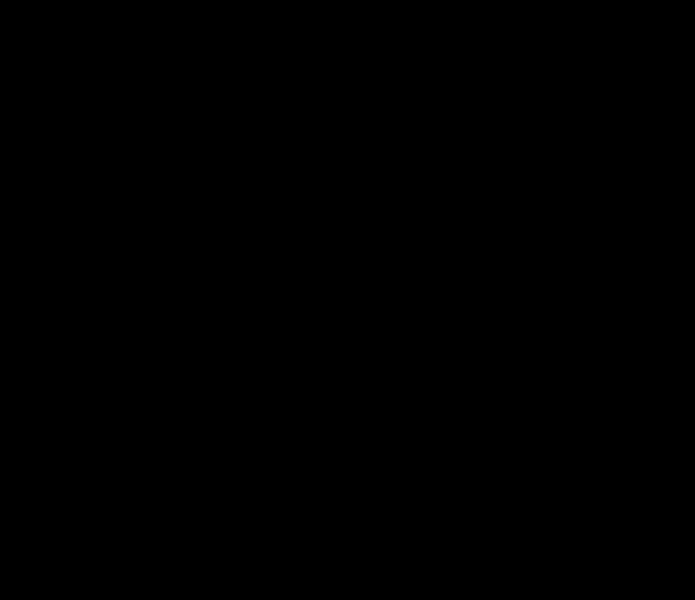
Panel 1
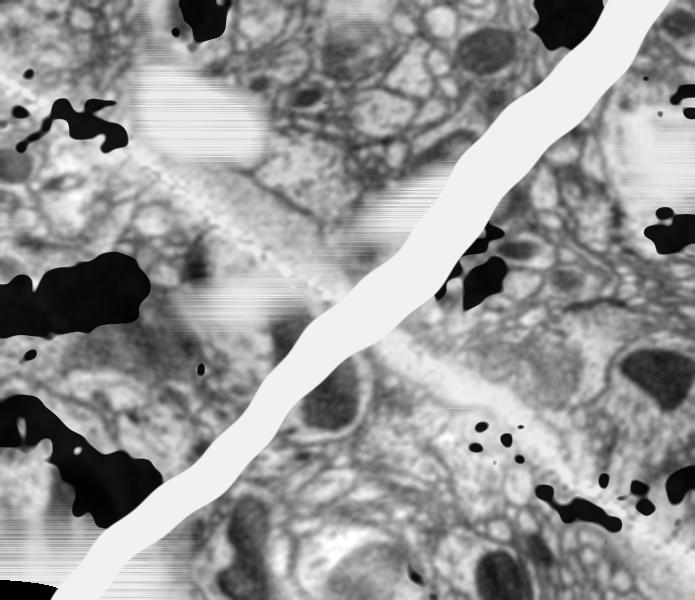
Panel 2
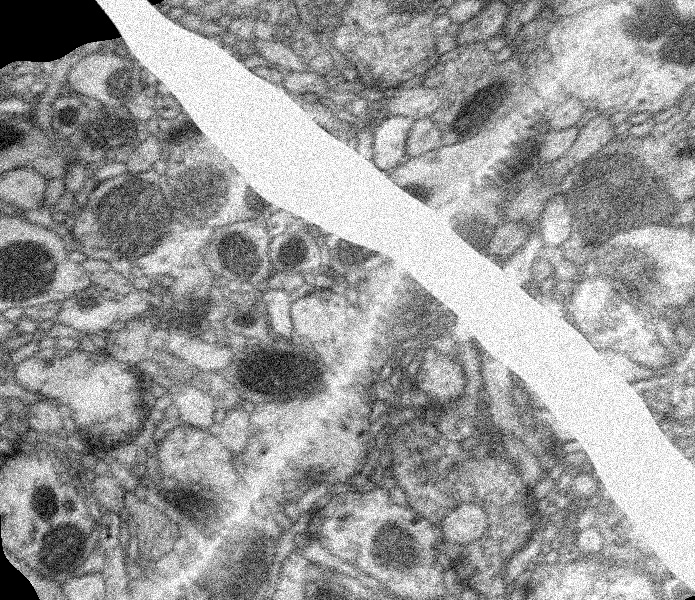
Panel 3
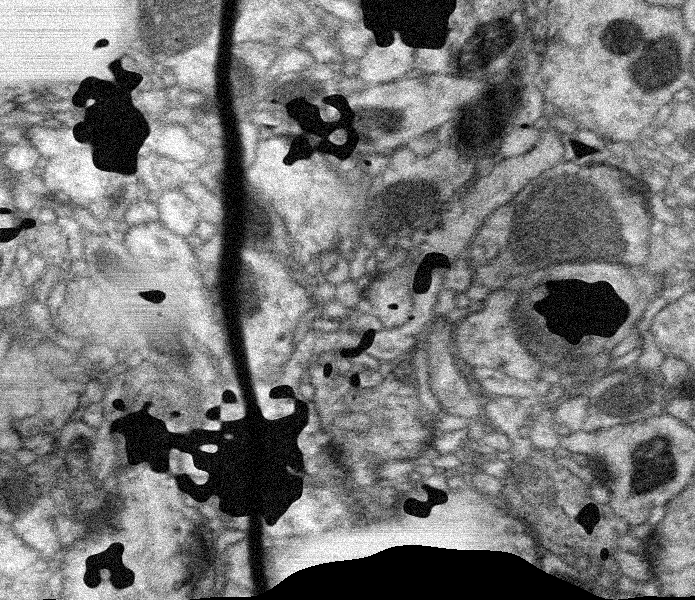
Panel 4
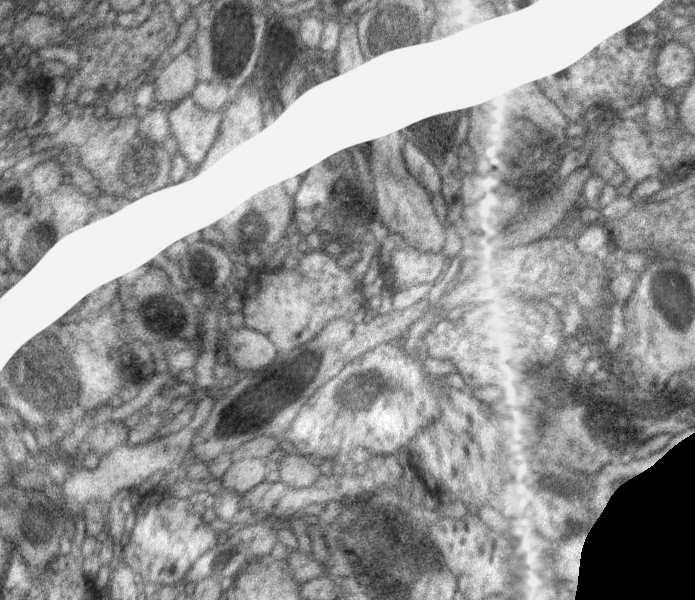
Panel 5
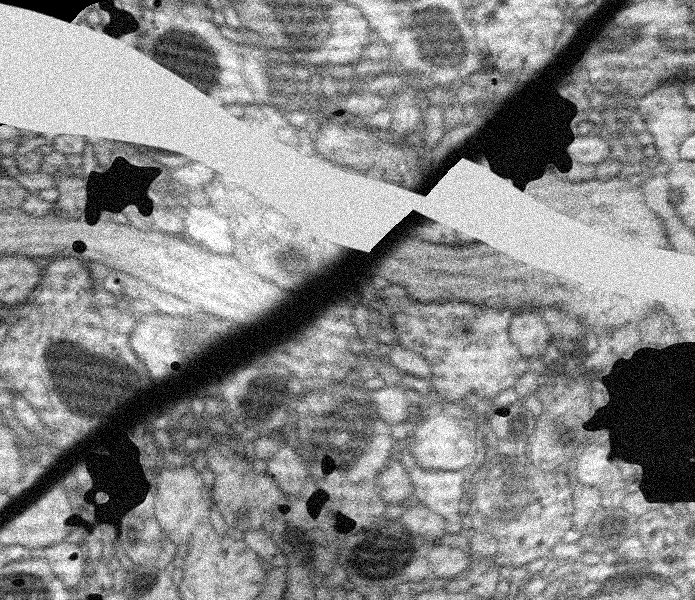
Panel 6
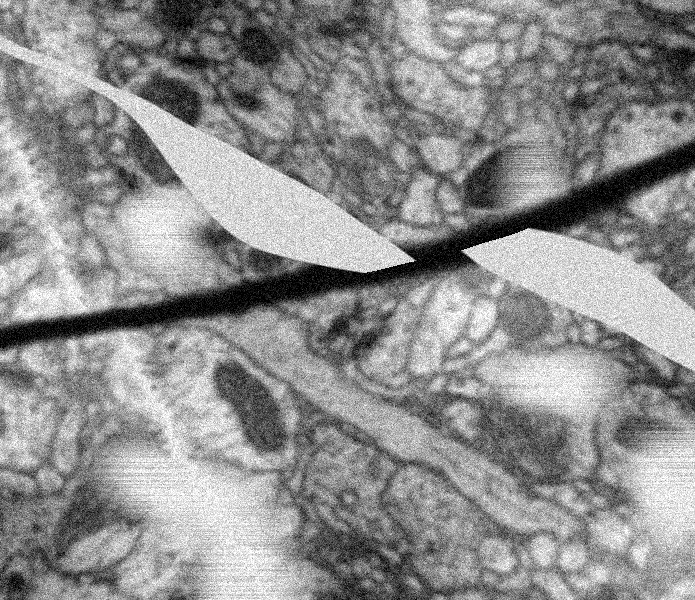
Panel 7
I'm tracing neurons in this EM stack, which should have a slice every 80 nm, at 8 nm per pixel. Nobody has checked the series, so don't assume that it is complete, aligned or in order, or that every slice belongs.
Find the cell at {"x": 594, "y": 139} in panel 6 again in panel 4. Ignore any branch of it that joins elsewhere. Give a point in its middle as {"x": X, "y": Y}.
{"x": 178, "y": 212}

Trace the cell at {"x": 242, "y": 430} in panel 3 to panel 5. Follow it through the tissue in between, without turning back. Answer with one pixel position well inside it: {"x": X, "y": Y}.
{"x": 295, "y": 469}

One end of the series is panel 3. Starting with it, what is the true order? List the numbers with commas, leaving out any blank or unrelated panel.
3, 4, 5, 7, 2, 6

